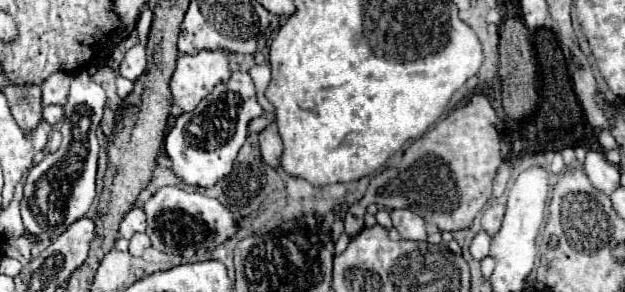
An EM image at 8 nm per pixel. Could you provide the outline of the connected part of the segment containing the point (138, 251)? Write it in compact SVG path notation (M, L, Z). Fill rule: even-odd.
M135 234L131 240L129 240L129 252L133 256L143 256L143 252L151 248L151 242L149 242L149 236L147 234Z

